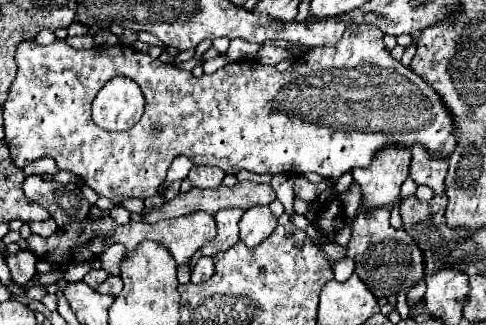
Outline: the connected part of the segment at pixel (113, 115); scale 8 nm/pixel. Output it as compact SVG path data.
M129 77L109 79L93 99L93 121L107 131L131 129L145 111L141 87Z

